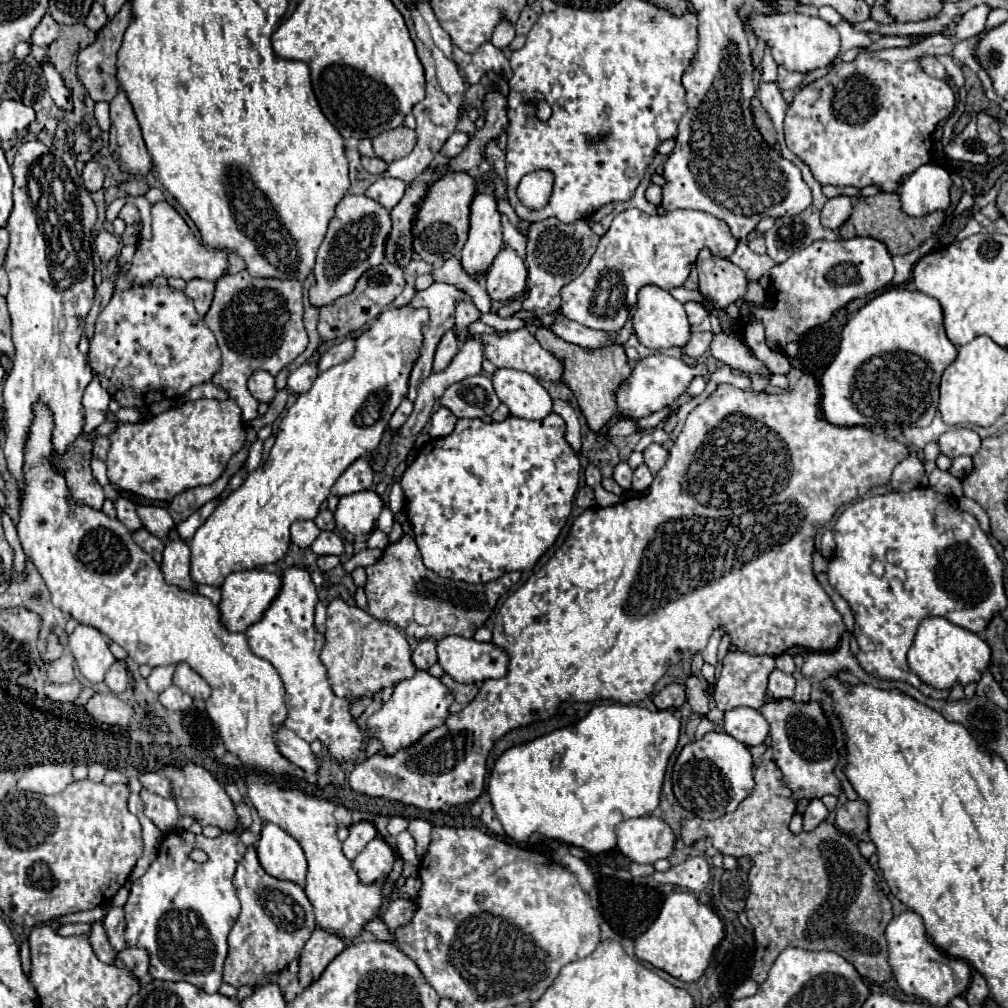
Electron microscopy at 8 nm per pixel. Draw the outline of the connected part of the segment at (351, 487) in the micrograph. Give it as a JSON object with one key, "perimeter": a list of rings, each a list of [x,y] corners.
{"perimeter":[[[359,458],[339,476],[339,480],[331,488],[331,494],[347,496],[359,490],[367,490],[371,488],[371,484],[373,484],[373,470],[363,458]]]}

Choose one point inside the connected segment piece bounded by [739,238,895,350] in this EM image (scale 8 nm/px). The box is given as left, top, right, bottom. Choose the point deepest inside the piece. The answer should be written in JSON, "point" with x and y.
{"point":[815,282]}

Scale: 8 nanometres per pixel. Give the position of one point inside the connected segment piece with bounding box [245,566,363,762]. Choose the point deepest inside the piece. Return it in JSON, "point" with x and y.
{"point":[286,636]}

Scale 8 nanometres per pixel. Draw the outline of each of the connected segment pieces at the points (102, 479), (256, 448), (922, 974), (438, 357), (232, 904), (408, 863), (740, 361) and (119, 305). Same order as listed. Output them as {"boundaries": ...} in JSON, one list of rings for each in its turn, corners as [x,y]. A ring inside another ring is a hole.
{"boundaries":[[[[91,460],[91,470],[93,470],[93,476],[95,476],[95,480],[101,484],[101,486],[107,486],[109,484],[109,480],[107,480],[107,468],[105,468],[105,464],[101,462],[101,460]]],[[[255,440],[253,446],[249,448],[249,458],[247,458],[247,462],[245,462],[243,468],[247,468],[249,472],[255,470],[259,466],[259,462],[261,462],[261,450],[263,450],[263,442],[261,440]]],[[[905,910],[895,916],[885,930],[889,944],[889,966],[899,988],[915,998],[927,1000],[933,1006],[947,1006],[951,998],[961,996],[971,982],[971,968],[965,960],[951,958],[941,952],[929,938],[923,926],[923,918],[913,910]]],[[[453,330],[445,332],[445,336],[441,338],[441,342],[439,342],[439,346],[437,346],[437,352],[435,352],[433,370],[435,370],[435,372],[439,372],[439,370],[447,368],[447,366],[449,366],[449,362],[455,358],[457,350],[459,350],[459,340],[457,340],[455,332],[453,332]]],[[[187,830],[169,832],[161,846],[159,854],[149,866],[149,870],[131,886],[125,912],[125,940],[129,948],[143,948],[149,952],[149,974],[155,980],[171,980],[171,982],[189,982],[193,986],[203,988],[213,994],[219,990],[223,982],[223,962],[227,956],[227,934],[239,916],[239,898],[233,886],[233,874],[237,864],[245,854],[243,842],[231,834],[223,832],[217,838],[205,838],[203,834],[191,834]],[[195,848],[203,848],[211,860],[205,864],[197,864],[189,858]]],[[[405,830],[395,838],[395,842],[397,842],[397,852],[405,862],[403,878],[409,878],[411,874],[417,872],[417,866],[419,866],[419,858],[415,854],[415,840],[413,840],[409,831]]],[[[723,332],[715,334],[711,340],[711,354],[735,370],[741,370],[747,374],[771,376],[771,372],[757,358],[749,356],[745,344],[735,336],[727,336]]],[[[143,284],[115,294],[99,314],[87,360],[89,366],[97,372],[101,386],[111,394],[113,400],[129,408],[149,408],[153,402],[163,398],[173,400],[191,386],[211,380],[211,376],[221,366],[221,352],[213,332],[197,314],[191,298],[187,298],[181,290],[171,290],[169,286]]]]}

